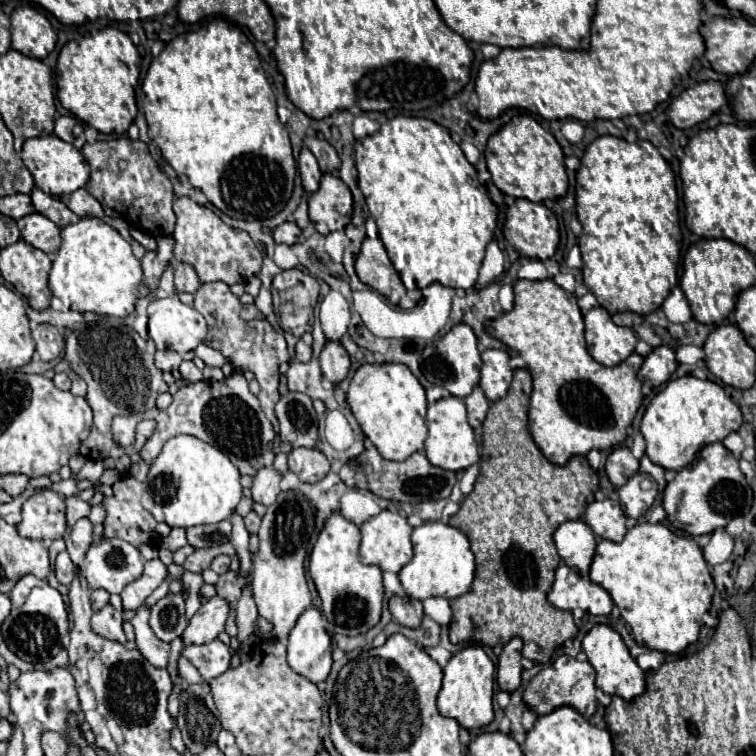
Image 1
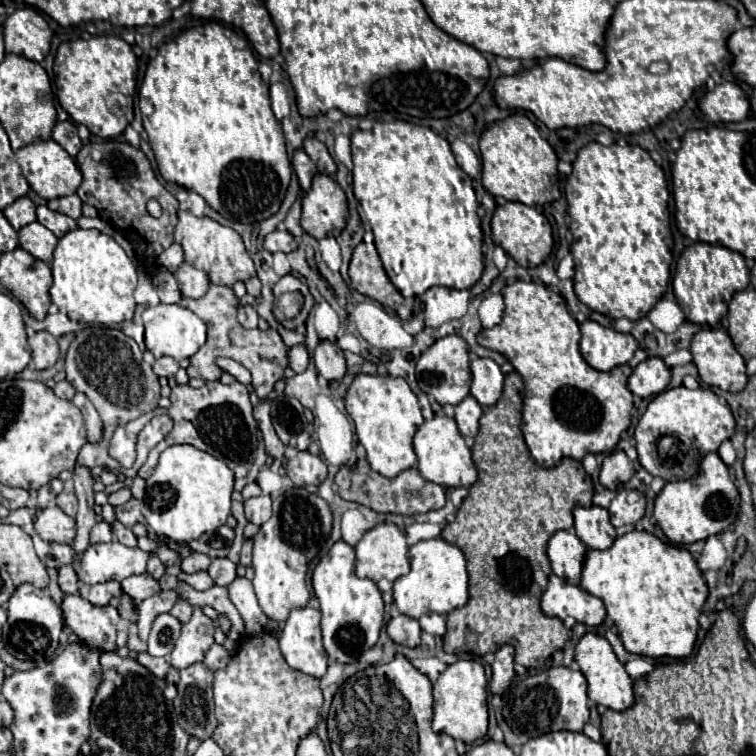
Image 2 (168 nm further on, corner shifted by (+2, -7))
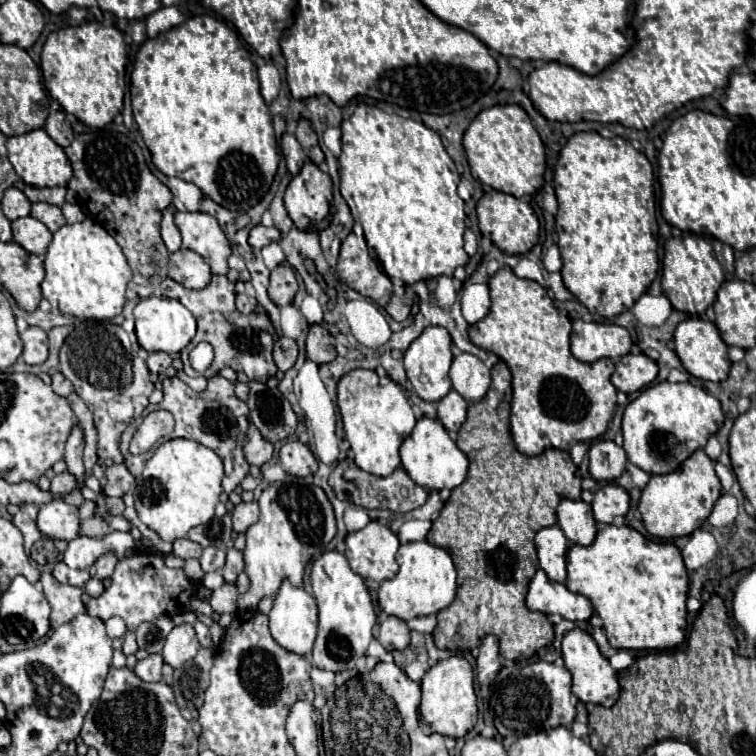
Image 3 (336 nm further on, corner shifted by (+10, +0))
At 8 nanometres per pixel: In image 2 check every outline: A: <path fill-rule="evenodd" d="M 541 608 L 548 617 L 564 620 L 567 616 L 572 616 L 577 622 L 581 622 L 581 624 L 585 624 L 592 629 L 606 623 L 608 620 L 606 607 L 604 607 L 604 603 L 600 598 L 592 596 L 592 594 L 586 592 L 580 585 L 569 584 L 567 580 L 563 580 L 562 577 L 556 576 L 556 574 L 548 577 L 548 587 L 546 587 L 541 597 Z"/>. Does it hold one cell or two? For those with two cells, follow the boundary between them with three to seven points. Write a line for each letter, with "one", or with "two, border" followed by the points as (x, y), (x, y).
A: one

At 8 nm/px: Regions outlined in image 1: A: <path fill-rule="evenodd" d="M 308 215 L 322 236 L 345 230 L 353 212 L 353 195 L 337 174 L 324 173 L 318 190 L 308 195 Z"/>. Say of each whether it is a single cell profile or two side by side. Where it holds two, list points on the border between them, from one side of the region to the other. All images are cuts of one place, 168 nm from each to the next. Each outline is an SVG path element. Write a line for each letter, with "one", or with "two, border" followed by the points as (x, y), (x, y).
A: one

